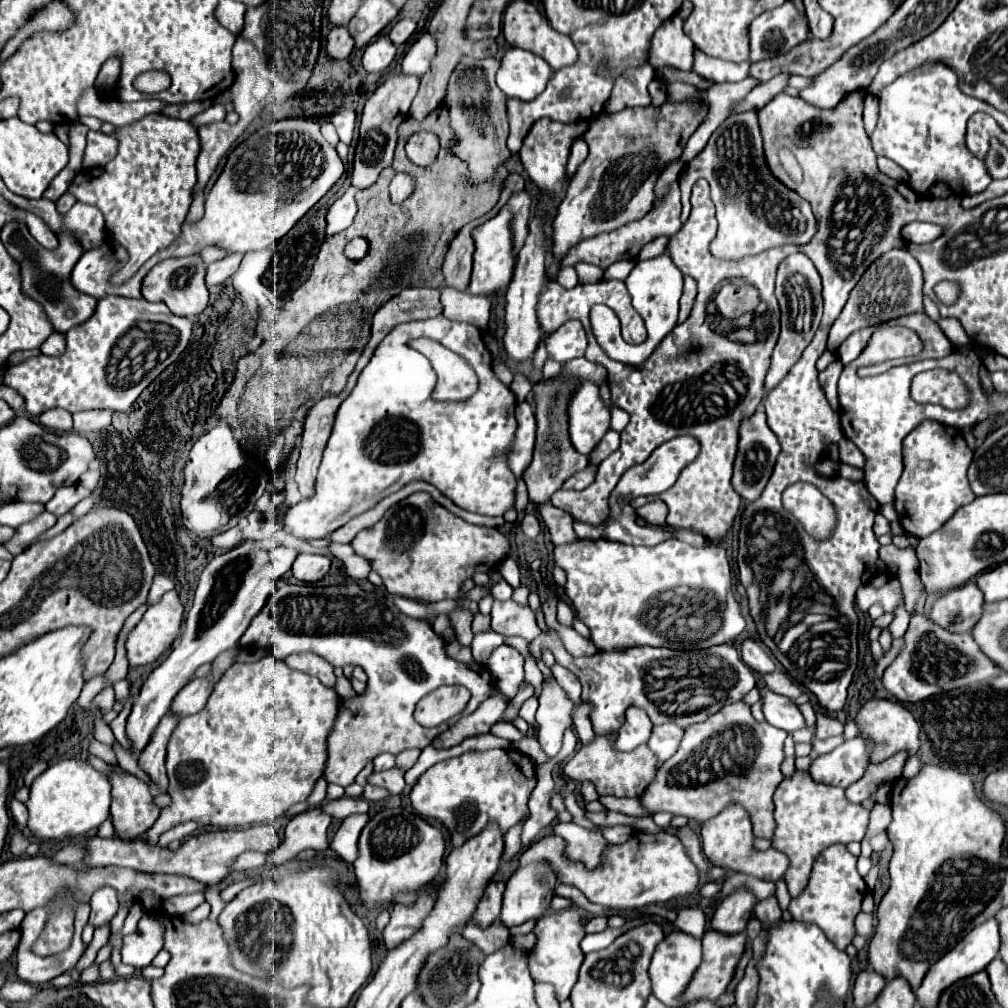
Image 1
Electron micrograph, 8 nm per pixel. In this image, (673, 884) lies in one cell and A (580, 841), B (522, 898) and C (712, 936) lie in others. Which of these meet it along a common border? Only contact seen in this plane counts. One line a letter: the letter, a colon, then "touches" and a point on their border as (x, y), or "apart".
A: touches (578, 861)
B: touches (543, 862)
C: apart

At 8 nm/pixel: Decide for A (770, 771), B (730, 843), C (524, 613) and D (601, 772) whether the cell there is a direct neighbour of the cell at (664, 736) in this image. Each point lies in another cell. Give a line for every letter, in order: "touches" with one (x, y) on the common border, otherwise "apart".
A: touches (677, 748)
B: apart
C: apart
D: touches (653, 753)

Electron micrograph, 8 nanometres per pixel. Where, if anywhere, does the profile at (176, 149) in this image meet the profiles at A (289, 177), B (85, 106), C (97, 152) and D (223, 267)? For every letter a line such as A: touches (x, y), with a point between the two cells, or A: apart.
A: touches (173, 240)
B: touches (138, 119)
C: touches (109, 160)
D: apart

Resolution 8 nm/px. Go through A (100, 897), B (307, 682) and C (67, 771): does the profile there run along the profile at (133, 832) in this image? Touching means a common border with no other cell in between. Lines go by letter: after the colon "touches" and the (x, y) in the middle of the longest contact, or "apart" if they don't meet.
A: apart
B: touches (153, 824)
C: touches (110, 793)

